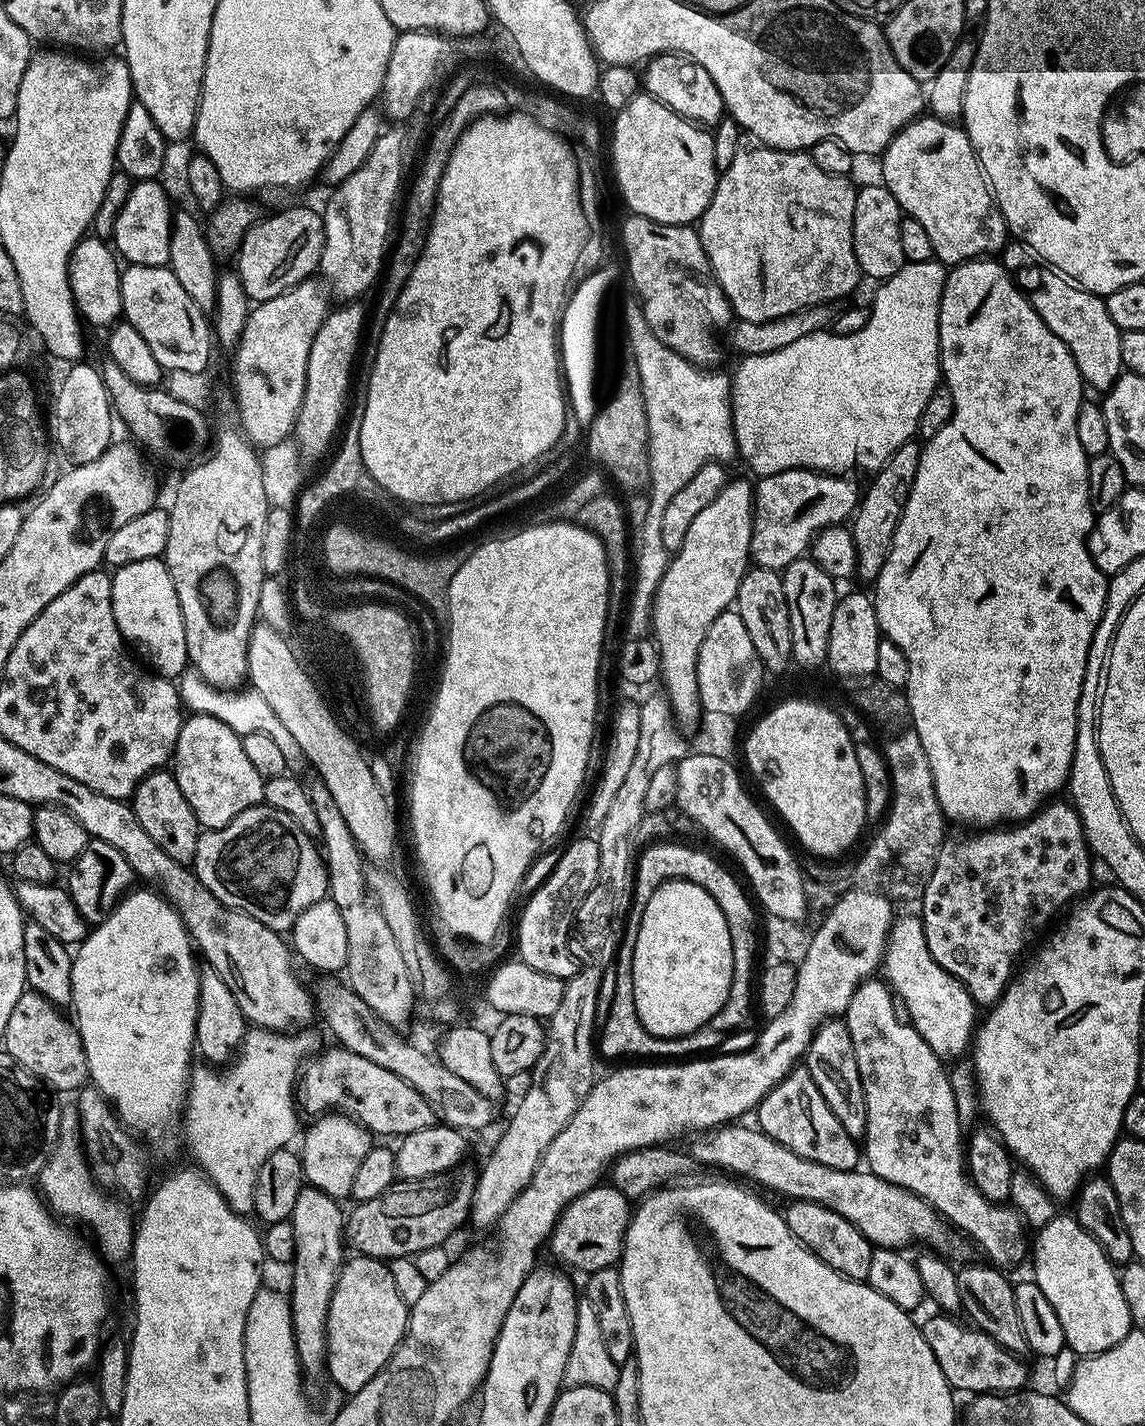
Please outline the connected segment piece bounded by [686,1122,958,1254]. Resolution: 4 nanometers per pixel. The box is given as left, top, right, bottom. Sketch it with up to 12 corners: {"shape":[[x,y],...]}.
{"shape":[[736,1122],[686,1152],[789,1201],[832,1208],[877,1248],[958,1236],[931,1204]]}

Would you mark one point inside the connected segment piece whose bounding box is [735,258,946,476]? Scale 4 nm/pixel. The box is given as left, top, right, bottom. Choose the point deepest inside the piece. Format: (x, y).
(835, 402)

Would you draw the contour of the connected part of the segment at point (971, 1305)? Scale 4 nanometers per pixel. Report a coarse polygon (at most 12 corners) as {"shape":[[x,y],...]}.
{"shape":[[991,1263],[957,1271],[963,1315],[1017,1357],[1028,1352],[1014,1284]]}

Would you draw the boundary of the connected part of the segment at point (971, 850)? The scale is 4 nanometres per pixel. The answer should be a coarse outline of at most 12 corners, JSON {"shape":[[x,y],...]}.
{"shape":[[1080,815],[945,839],[918,900],[934,962],[1000,1001],[1093,887]]}

